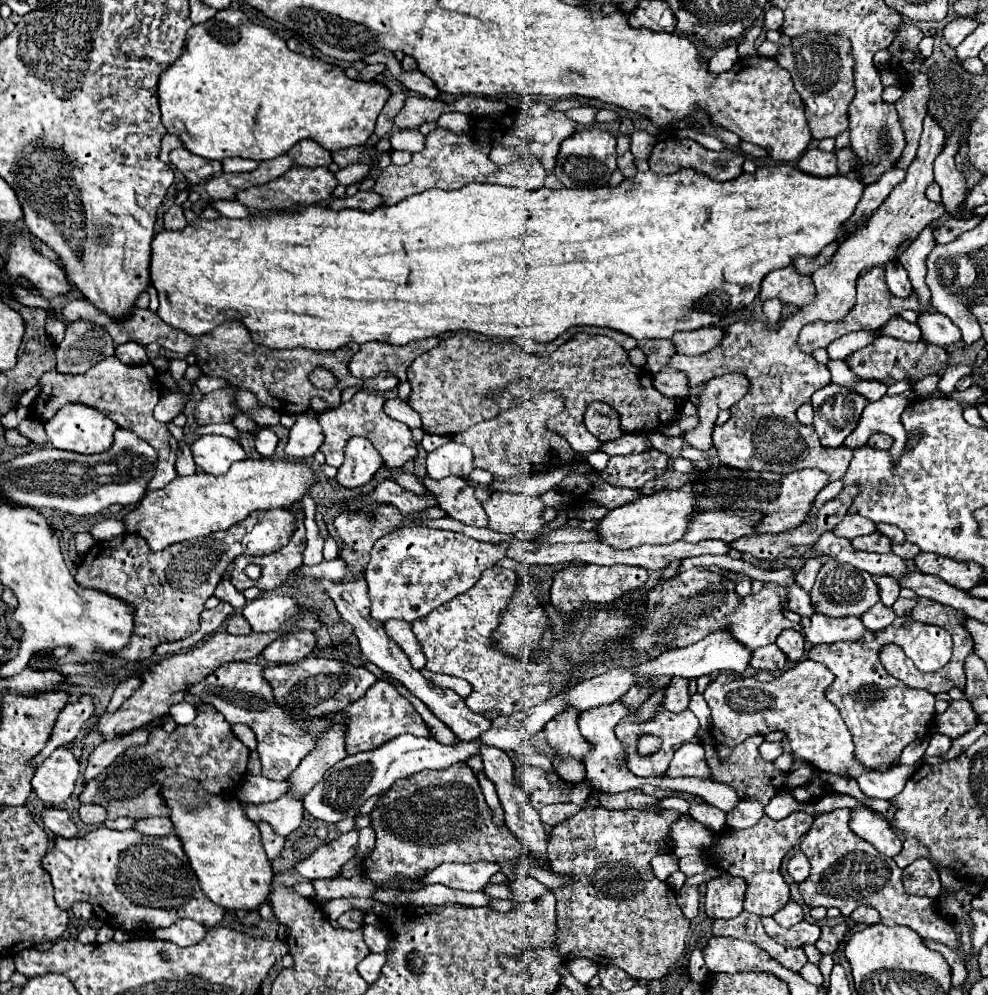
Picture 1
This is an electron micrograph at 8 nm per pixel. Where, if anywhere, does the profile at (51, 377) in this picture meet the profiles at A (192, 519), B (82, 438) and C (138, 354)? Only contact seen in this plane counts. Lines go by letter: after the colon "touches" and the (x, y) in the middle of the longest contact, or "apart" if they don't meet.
A: touches (162, 486)
B: touches (89, 406)
C: touches (130, 364)

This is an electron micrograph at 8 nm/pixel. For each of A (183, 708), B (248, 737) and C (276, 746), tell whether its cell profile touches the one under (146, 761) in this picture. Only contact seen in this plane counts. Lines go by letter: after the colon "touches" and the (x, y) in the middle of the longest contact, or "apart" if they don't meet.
A: touches (192, 720)
B: touches (239, 738)
C: touches (217, 710)

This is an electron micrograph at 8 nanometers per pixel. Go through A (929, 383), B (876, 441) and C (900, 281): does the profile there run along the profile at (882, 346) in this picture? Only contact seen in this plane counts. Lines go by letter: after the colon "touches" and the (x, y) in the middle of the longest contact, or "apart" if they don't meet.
A: touches (923, 377)
B: apart
C: apart

